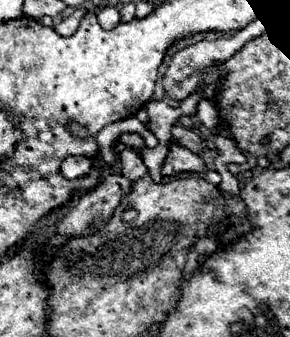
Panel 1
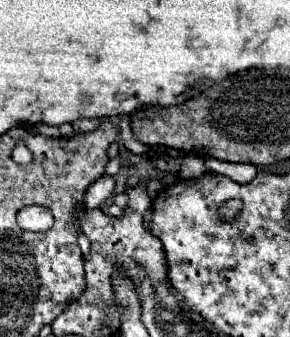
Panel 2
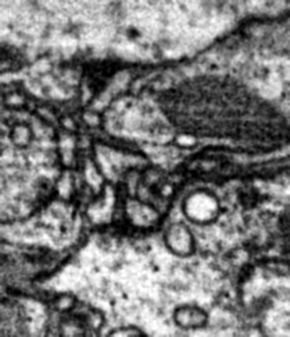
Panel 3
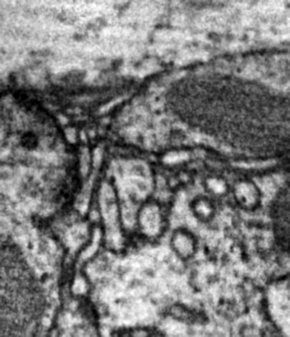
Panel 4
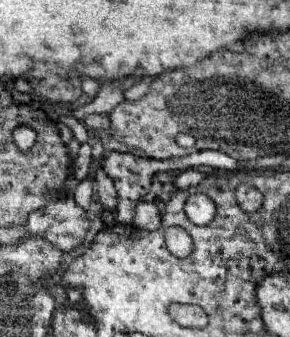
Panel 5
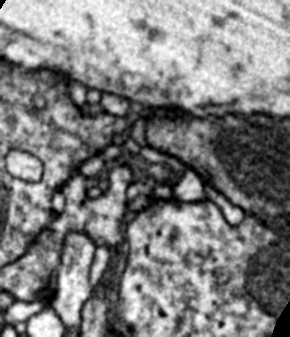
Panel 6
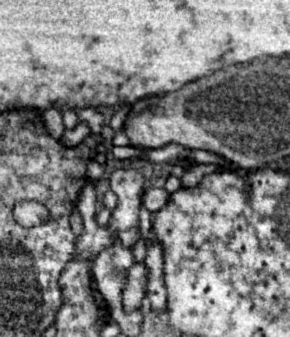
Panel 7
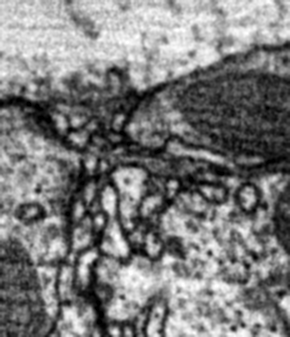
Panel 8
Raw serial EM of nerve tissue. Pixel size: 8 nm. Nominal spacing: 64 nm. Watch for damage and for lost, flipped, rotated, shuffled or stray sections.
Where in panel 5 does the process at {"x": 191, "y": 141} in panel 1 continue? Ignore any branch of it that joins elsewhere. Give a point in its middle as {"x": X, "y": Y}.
{"x": 108, "y": 197}

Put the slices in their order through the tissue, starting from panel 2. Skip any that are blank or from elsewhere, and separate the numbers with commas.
2, 6, 7, 8, 4, 5, 3, 1

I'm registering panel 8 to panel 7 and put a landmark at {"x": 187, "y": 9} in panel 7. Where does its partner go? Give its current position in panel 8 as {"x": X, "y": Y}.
{"x": 186, "y": 12}

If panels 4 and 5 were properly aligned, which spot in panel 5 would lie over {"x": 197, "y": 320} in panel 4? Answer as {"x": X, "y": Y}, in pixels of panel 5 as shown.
{"x": 192, "y": 319}

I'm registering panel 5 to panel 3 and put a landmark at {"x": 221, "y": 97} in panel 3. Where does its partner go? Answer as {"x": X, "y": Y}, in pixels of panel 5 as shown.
{"x": 220, "y": 96}

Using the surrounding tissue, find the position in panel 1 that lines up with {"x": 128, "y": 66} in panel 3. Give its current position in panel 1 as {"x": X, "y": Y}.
{"x": 215, "y": 239}

